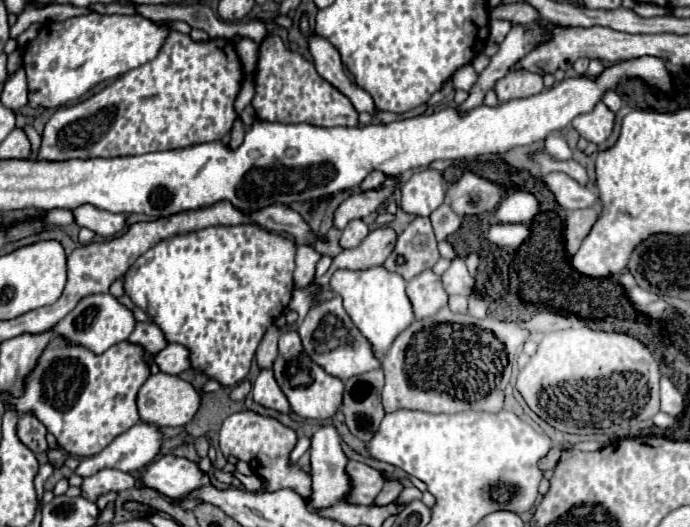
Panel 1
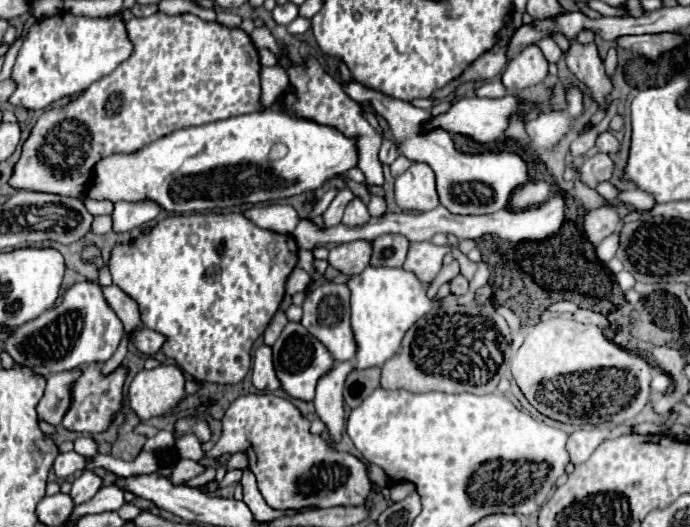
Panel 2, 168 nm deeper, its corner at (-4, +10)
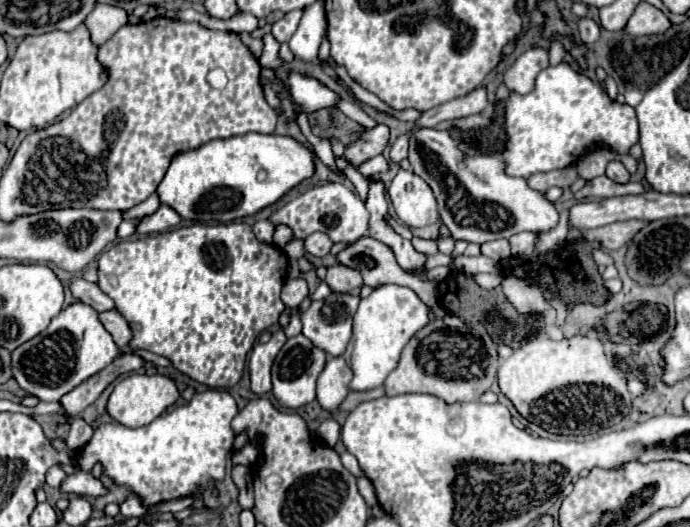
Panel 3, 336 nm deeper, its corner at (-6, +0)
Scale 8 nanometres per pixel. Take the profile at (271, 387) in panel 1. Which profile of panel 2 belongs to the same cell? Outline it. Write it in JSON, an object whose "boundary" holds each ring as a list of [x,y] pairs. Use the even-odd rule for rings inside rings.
{"boundary":[[[260,346],[254,354],[254,368],[252,368],[252,384],[262,392],[276,392],[280,390],[280,382],[276,378],[272,366],[272,350],[270,346]]]}

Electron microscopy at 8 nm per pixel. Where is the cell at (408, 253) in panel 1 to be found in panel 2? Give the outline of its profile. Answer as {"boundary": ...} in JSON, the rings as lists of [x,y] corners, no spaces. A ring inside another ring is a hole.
{"boundary":[[[384,234],[372,240],[372,244],[372,266],[402,266],[410,248],[408,238],[402,238],[402,234]]]}

